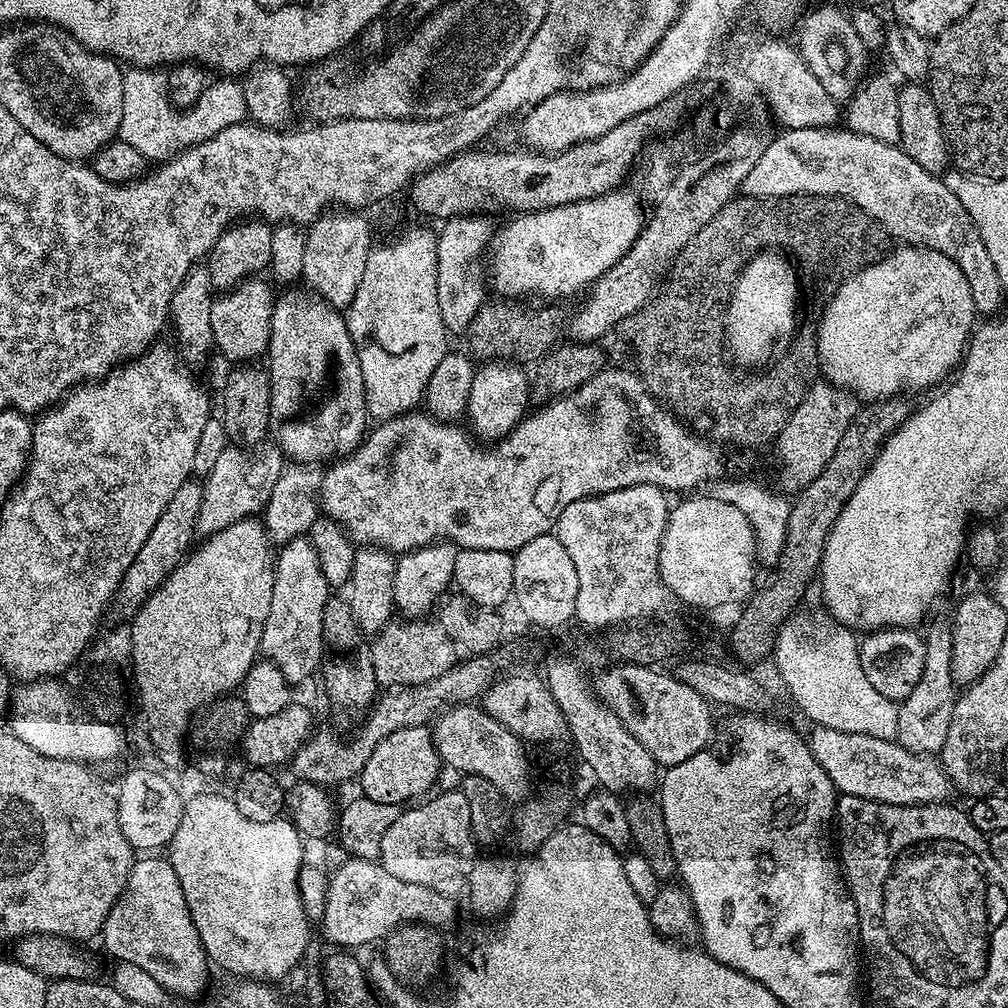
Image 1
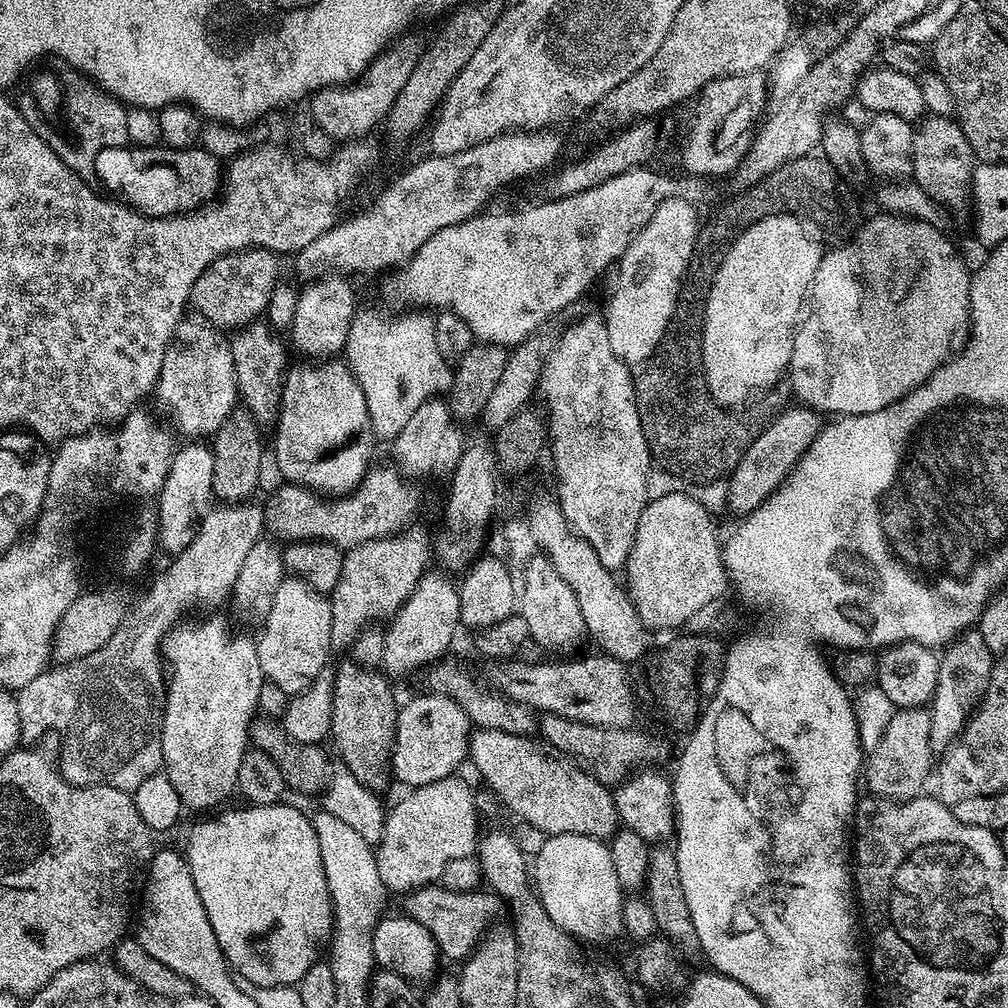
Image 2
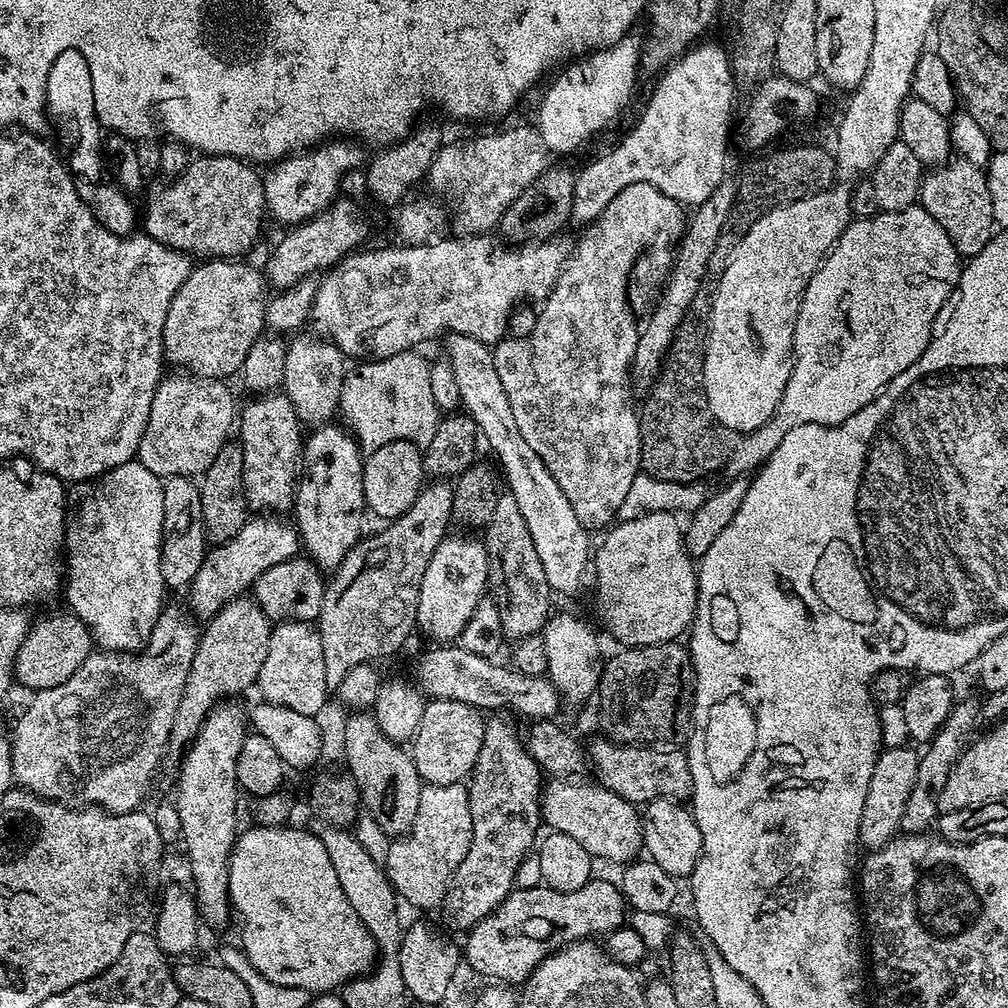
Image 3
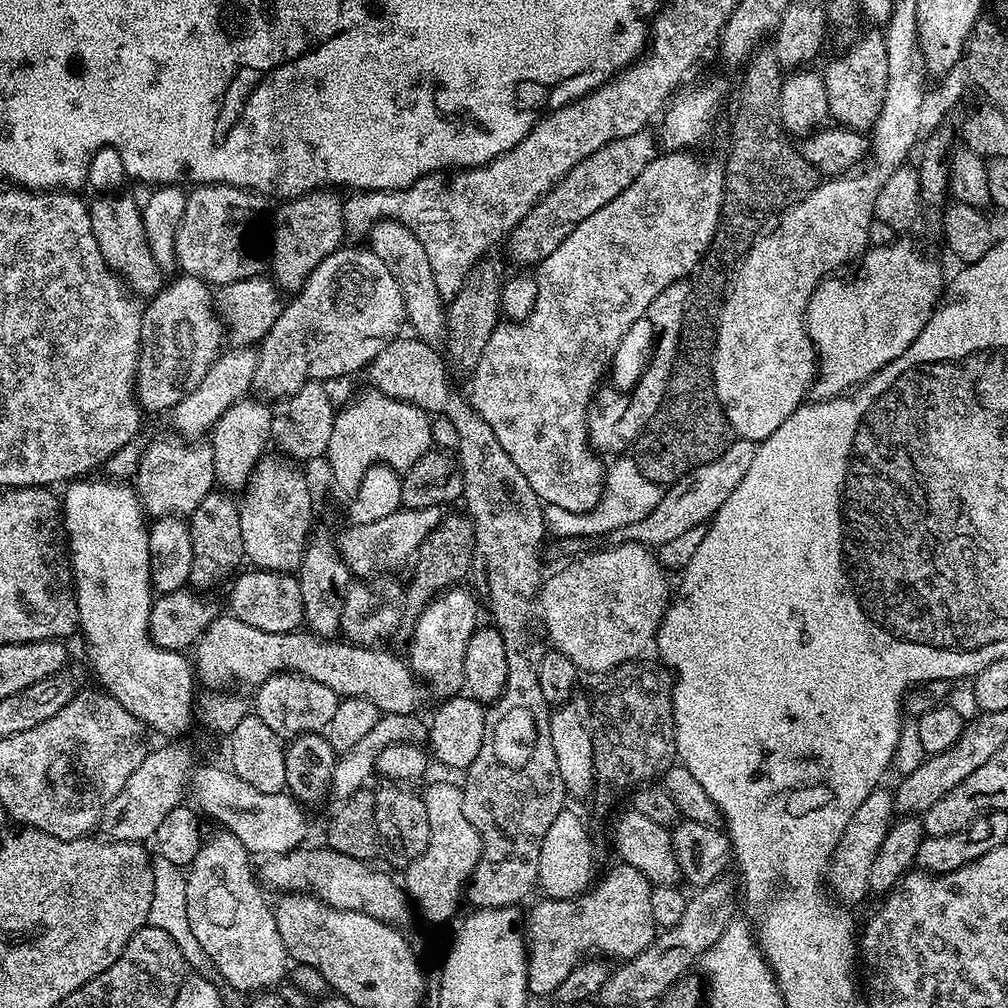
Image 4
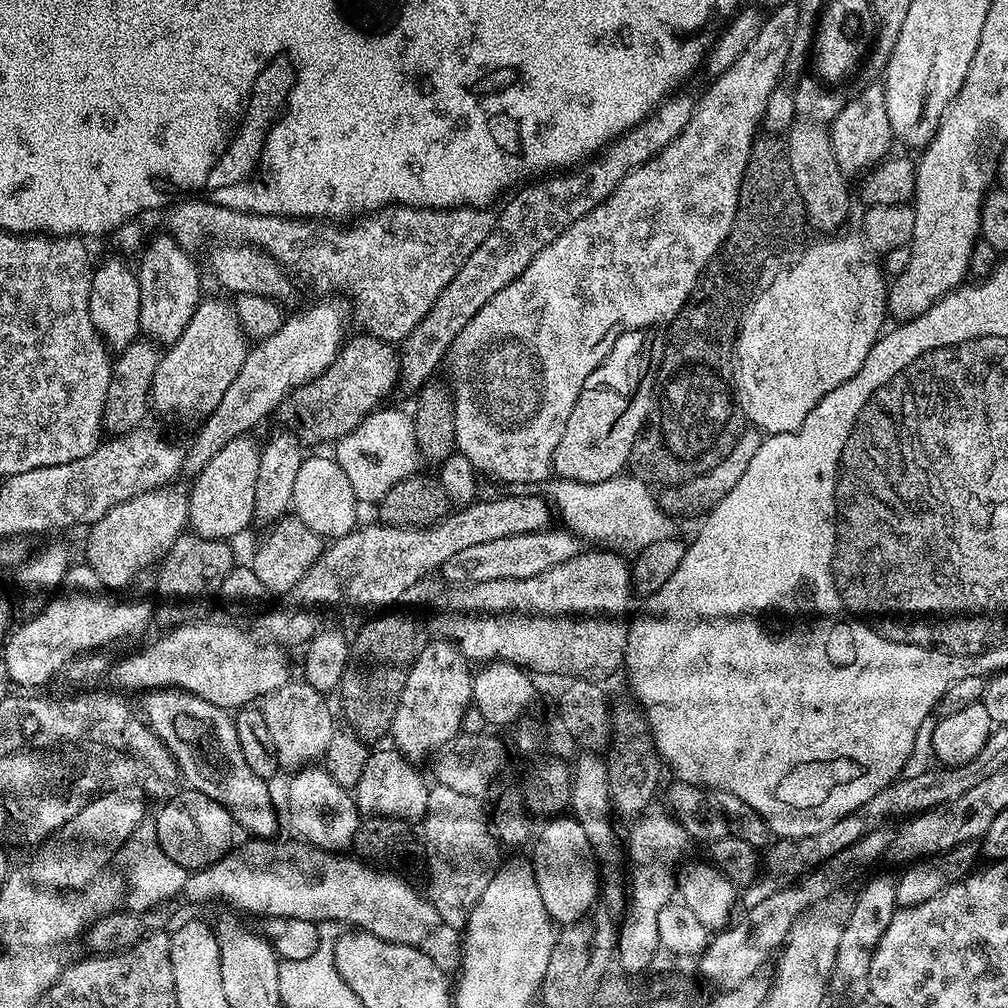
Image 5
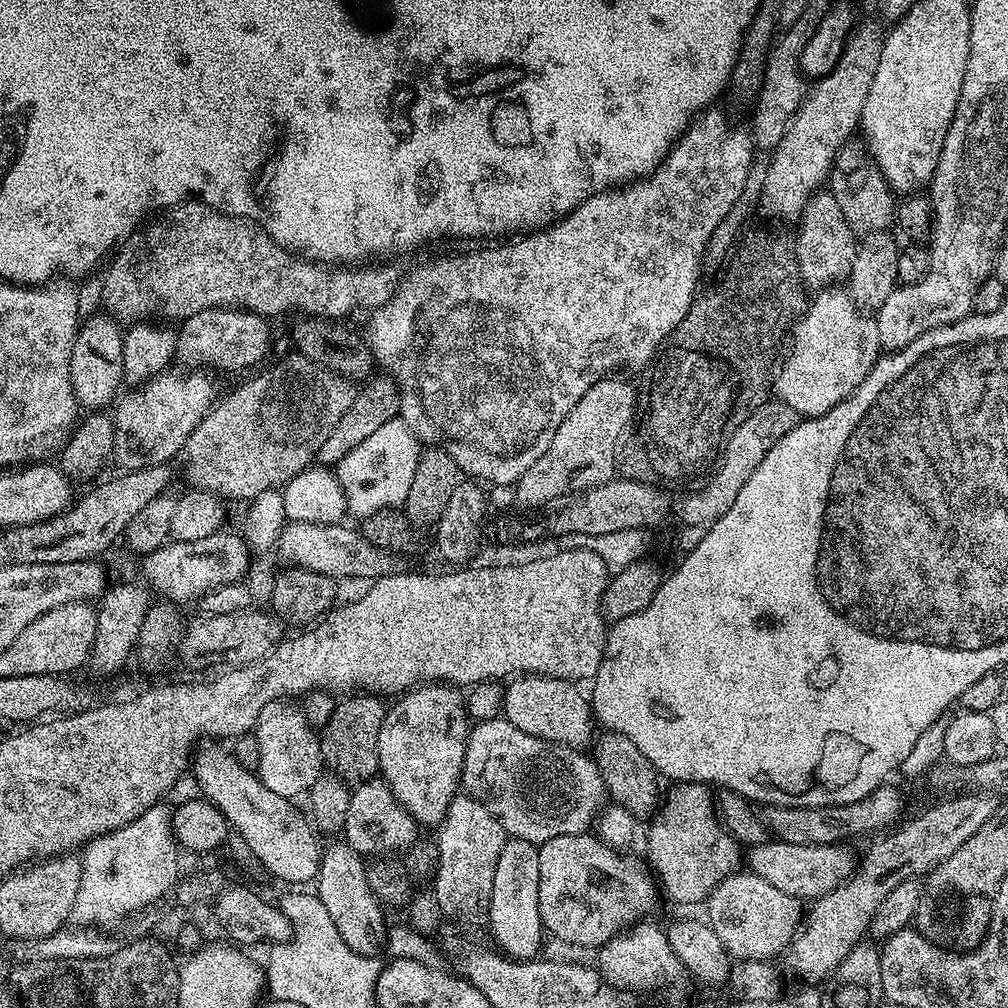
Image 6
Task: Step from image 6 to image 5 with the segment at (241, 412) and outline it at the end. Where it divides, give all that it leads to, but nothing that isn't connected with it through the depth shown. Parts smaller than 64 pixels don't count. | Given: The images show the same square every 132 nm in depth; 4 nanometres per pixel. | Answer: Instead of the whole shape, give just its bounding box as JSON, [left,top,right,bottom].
[279,335,400,441]

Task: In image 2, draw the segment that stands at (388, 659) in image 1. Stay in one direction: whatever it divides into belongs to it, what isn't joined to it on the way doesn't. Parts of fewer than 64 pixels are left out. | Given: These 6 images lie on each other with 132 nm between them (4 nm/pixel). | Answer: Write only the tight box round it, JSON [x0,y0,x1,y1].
[427,659,538,736]

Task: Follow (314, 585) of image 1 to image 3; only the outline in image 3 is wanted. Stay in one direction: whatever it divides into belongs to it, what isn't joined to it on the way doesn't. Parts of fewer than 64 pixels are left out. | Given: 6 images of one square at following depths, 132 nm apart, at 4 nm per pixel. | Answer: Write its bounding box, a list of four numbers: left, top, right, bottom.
[255,620,330,717]

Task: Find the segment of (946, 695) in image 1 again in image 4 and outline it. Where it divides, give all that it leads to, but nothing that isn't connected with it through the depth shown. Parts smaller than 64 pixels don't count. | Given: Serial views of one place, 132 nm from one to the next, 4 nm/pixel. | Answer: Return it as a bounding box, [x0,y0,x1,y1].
[826,786,893,905]

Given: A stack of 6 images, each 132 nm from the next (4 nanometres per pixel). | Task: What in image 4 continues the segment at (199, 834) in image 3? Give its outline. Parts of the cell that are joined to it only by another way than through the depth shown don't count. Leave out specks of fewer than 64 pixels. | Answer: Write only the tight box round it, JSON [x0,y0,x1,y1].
[186,830,290,994]

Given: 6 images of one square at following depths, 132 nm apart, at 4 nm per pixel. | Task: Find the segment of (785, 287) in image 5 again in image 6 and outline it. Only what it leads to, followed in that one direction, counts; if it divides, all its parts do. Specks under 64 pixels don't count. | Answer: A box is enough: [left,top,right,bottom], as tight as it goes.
[776,287,882,410]

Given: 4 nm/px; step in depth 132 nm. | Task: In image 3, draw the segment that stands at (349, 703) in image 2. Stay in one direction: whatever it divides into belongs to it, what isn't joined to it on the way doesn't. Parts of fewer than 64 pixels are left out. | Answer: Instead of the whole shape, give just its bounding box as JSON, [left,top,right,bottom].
[344,710,422,838]

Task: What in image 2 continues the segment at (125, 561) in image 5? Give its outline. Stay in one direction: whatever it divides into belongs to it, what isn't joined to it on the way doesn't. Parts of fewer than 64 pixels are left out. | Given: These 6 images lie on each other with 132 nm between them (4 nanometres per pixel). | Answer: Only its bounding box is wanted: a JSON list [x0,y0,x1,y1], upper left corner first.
[154,318,238,438]

